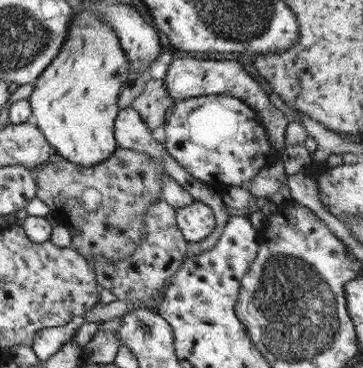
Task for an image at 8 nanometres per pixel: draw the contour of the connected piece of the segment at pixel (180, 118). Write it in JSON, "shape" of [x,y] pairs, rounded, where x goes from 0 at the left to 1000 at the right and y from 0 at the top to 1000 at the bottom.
{"shape":[[[620,253],[482,274],[455,304],[444,364],[468,427],[556,500],[664,505],[755,435],[741,372],[702,302]]]}

